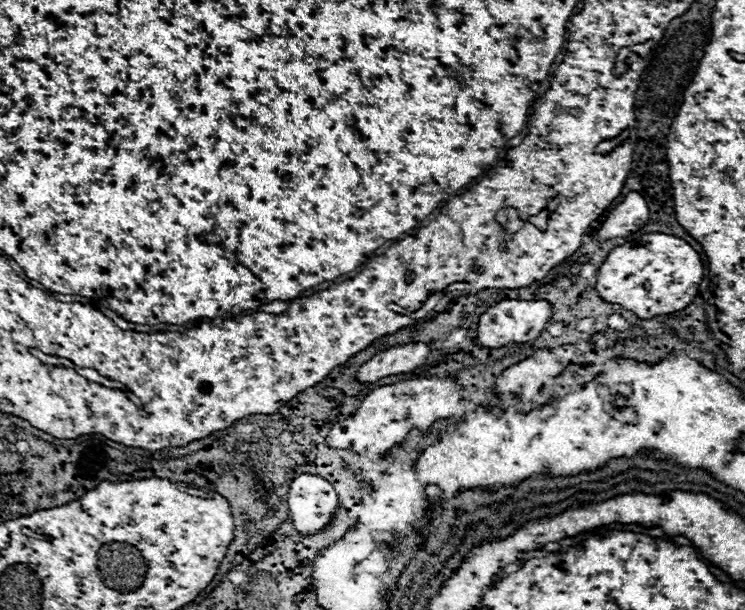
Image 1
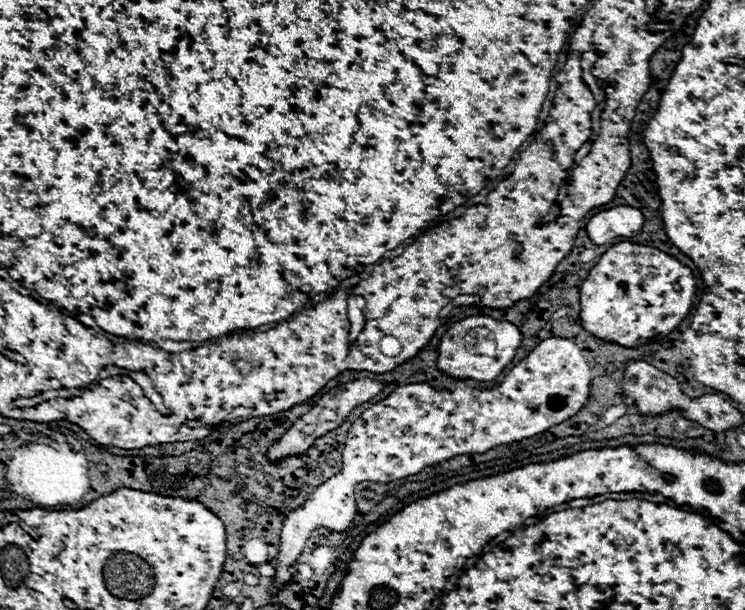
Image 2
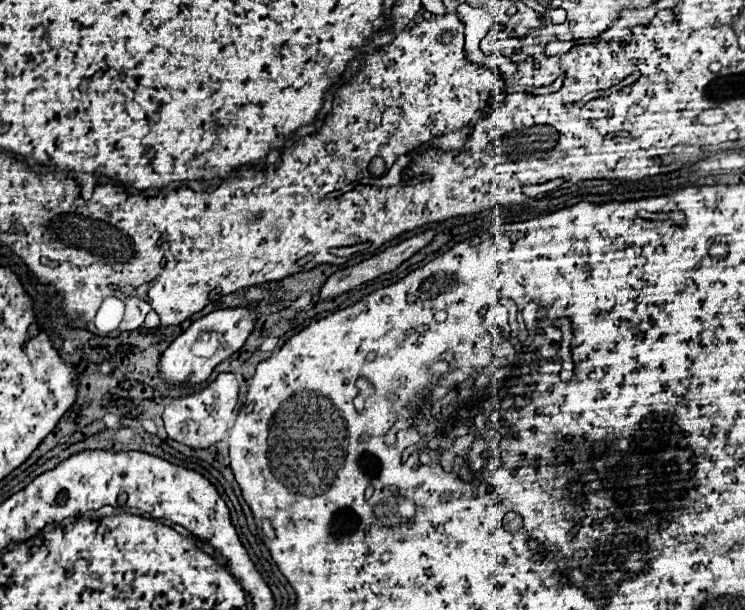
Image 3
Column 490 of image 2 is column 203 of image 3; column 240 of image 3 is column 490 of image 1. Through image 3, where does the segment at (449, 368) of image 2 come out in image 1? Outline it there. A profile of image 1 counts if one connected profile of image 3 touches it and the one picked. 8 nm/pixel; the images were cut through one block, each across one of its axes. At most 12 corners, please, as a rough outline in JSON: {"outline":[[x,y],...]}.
{"outline":[[500,300],[480,316],[486,348],[528,342],[552,318],[546,300]]}

